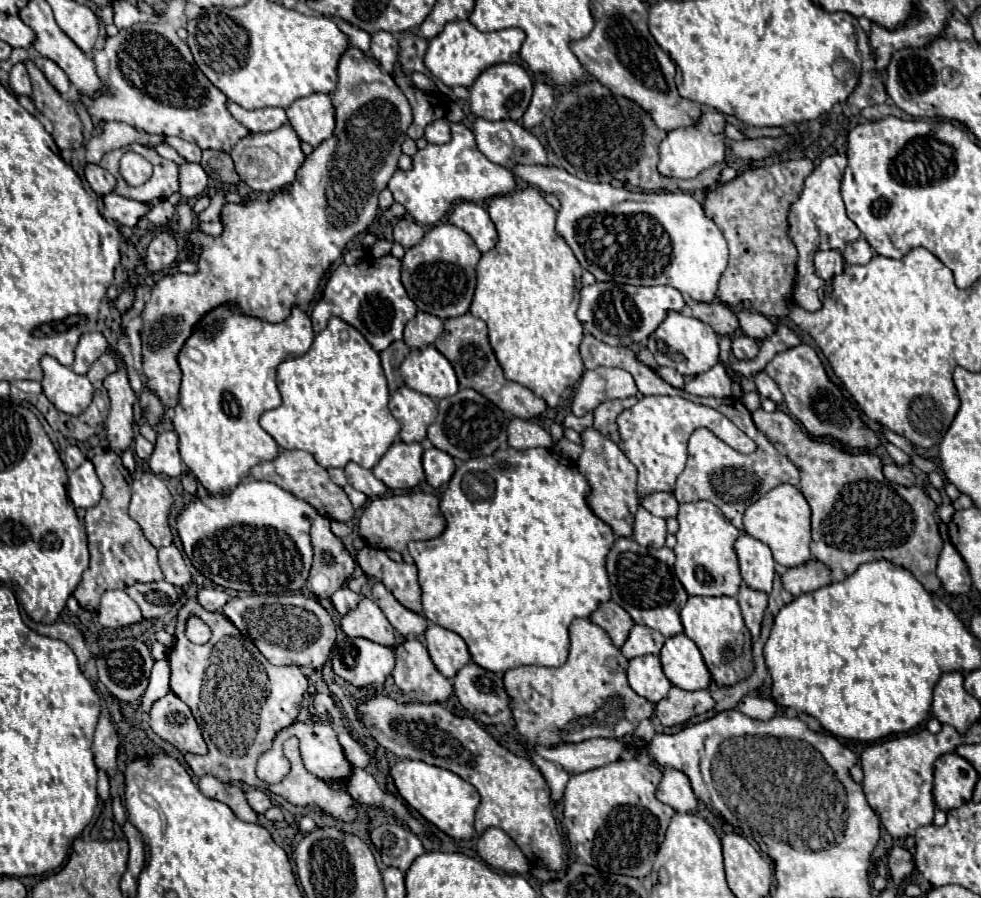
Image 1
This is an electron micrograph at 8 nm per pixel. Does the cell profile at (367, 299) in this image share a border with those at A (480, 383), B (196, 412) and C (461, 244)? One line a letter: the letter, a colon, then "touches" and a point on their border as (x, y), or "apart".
A: apart
B: touches (311, 325)
C: touches (404, 287)

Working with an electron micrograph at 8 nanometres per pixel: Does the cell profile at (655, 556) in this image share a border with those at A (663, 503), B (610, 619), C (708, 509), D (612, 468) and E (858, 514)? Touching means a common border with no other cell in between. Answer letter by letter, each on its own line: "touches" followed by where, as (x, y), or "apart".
A: apart
B: touches (624, 609)
C: touches (676, 574)
D: touches (624, 536)
E: apart

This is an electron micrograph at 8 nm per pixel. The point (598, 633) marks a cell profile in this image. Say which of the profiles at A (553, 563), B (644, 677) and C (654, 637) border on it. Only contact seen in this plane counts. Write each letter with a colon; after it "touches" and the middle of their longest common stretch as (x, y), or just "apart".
A: touches (567, 655)
B: touches (633, 689)
C: touches (624, 655)

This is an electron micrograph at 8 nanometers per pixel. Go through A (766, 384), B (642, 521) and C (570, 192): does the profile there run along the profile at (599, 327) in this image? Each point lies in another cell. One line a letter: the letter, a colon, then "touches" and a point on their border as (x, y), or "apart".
A: apart
B: apart
C: touches (644, 286)

